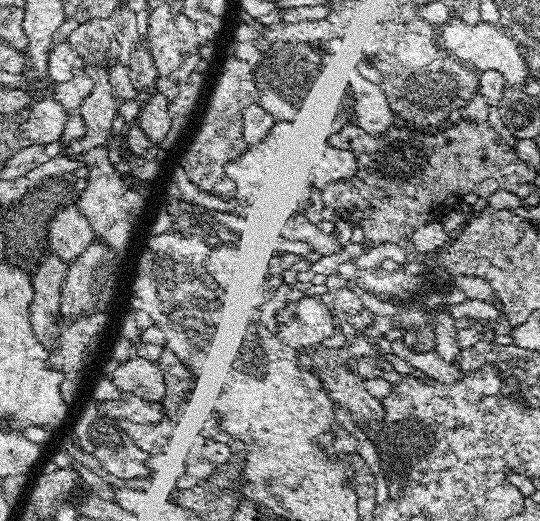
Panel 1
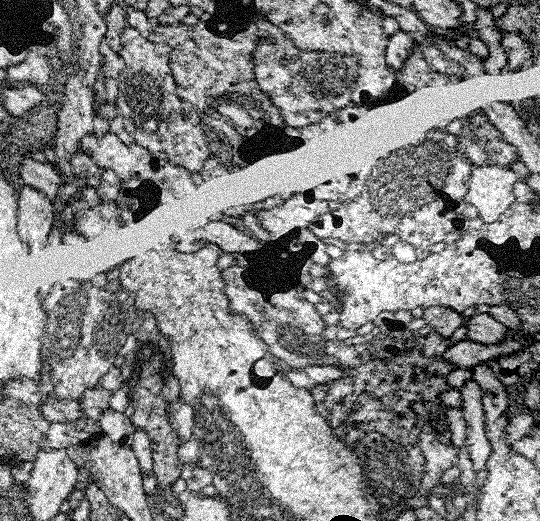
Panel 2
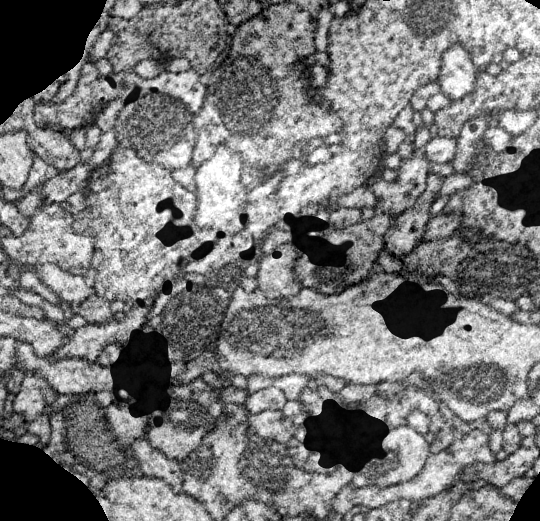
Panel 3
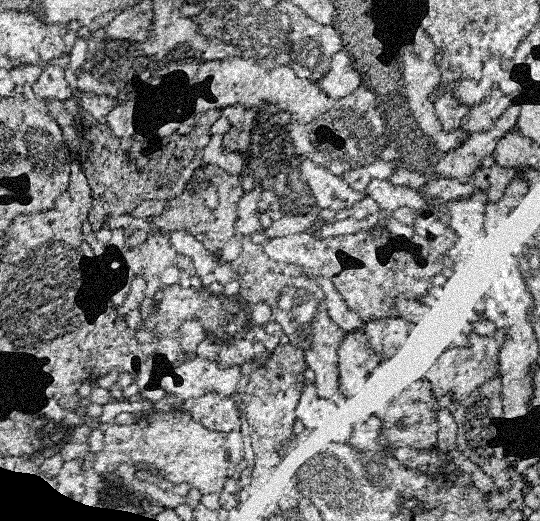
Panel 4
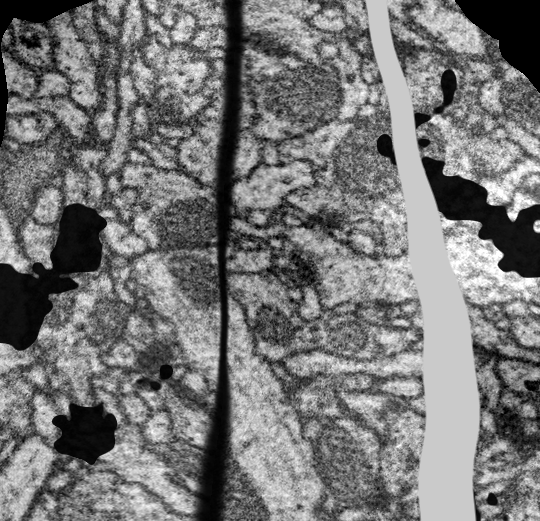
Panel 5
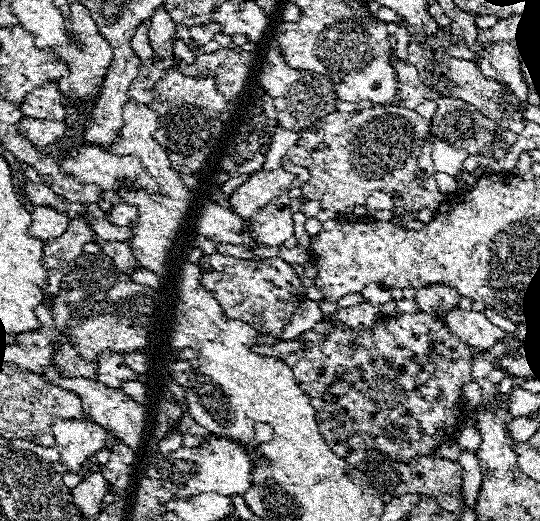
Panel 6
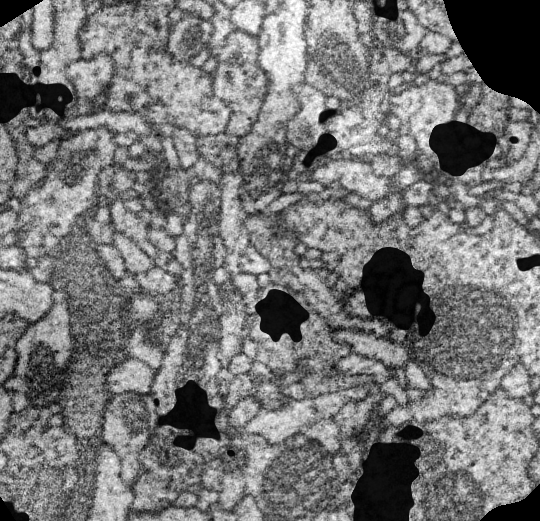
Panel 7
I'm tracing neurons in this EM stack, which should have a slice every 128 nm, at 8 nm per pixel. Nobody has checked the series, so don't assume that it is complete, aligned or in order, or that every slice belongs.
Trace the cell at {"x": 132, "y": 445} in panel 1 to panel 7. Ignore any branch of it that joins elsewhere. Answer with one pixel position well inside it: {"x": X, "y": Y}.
{"x": 248, "y": 516}

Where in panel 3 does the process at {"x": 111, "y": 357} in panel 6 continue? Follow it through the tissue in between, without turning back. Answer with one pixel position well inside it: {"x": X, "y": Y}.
{"x": 300, "y": 452}

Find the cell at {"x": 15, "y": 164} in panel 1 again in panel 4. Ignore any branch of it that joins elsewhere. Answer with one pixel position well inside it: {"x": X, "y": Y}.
{"x": 450, "y": 114}

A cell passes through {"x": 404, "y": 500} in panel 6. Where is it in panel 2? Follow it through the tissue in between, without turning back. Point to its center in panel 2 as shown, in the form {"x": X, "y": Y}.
{"x": 439, "y": 458}

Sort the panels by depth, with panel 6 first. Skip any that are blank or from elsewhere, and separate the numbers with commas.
6, 2, 5, 3, 1, 4, 7

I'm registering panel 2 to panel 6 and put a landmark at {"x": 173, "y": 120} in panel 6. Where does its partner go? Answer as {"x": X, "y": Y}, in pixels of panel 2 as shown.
{"x": 134, "y": 92}

